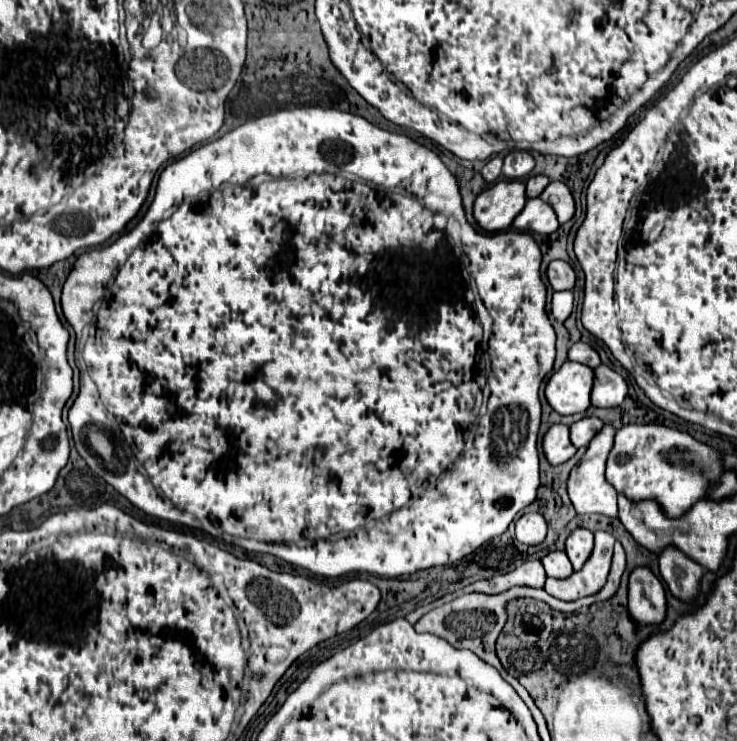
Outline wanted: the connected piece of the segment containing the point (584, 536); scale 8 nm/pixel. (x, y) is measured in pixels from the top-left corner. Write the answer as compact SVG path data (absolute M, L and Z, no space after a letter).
M576 528L570 532L566 540L566 554L574 566L574 570L582 568L582 564L588 560L594 544L594 534L586 528Z

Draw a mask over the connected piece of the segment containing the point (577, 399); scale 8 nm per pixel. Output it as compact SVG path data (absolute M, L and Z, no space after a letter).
M564 362L546 384L548 404L562 416L586 412L590 406L592 368L578 362Z

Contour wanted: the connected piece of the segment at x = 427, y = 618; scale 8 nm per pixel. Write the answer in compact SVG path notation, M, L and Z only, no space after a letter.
M620 542L614 544L614 556L612 556L612 568L610 568L610 574L608 574L608 580L604 584L602 590L598 590L596 594L592 596L586 596L586 598L580 598L576 602L564 602L564 600L558 600L558 598L552 598L550 594L544 592L544 588L530 588L530 586L514 586L506 592L500 592L500 594L464 594L440 608L434 608L430 610L428 614L424 614L416 624L416 632L430 632L434 636L440 636L444 638L448 644L452 644L454 648L466 648L466 650L472 650L478 658L482 658L484 662L492 664L494 668L502 668L498 656L496 656L496 650L494 650L494 642L498 638L498 634L502 632L502 626L506 624L506 612L504 612L504 606L508 600L514 600L514 598L536 598L536 600L542 600L546 604L550 604L554 610L560 610L560 612L574 612L578 610L580 606L588 606L588 604L594 604L594 602L602 602L602 600L608 600L616 590L618 590L618 584L620 584L620 578L622 578L622 572L626 568L626 556L624 556L624 548Z

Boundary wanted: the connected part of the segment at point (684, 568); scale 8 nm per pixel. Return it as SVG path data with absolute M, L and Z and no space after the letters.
M666 546L658 560L660 574L676 598L690 600L698 594L698 580L702 576L702 566L698 562L688 558L676 546Z

